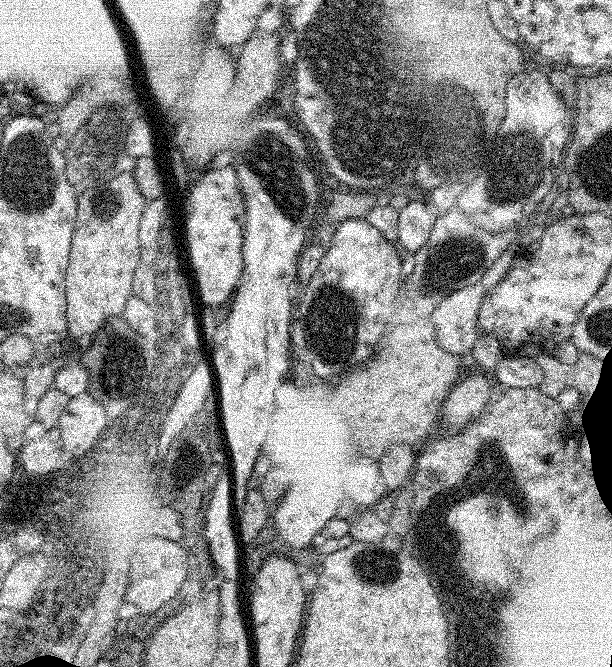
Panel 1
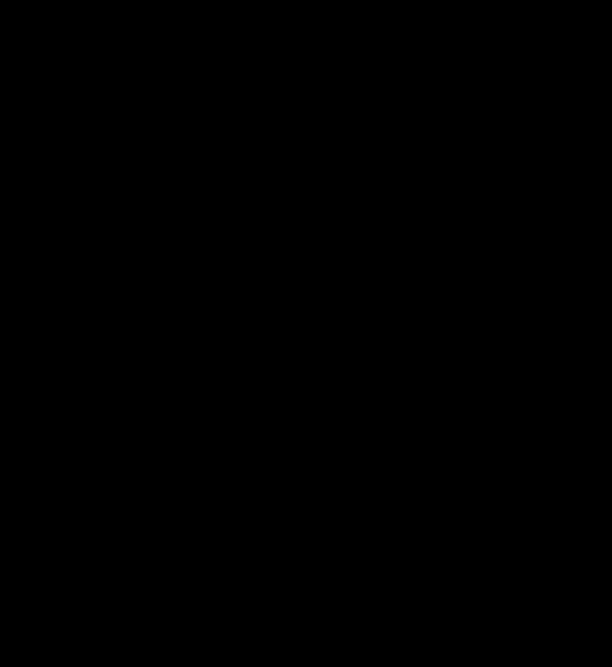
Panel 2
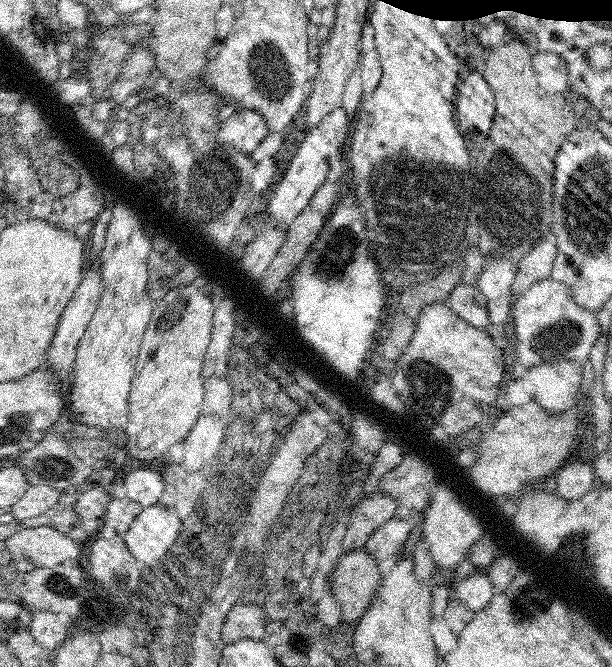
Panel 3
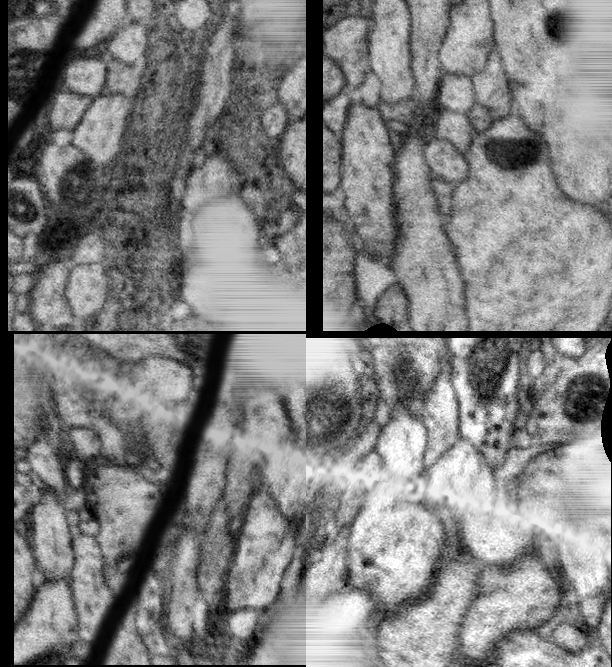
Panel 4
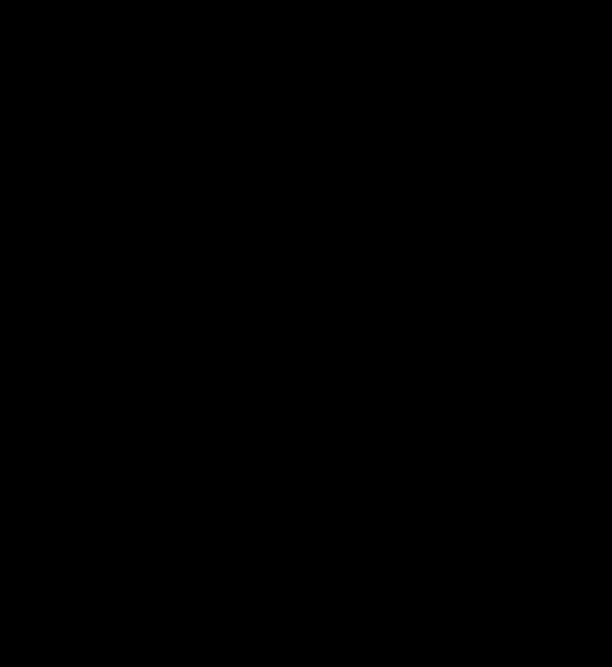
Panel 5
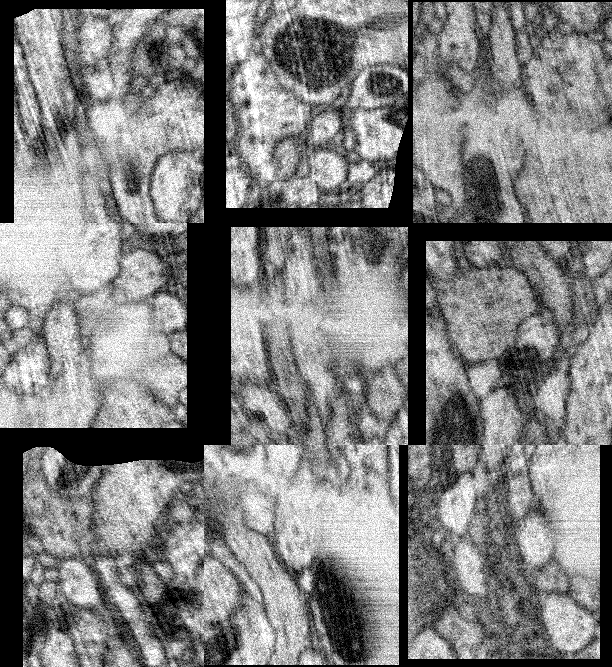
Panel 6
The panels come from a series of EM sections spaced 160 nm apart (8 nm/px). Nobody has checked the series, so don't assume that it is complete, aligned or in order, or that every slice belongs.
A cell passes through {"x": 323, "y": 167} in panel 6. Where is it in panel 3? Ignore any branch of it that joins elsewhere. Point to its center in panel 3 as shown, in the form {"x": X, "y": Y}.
{"x": 46, "y": 546}

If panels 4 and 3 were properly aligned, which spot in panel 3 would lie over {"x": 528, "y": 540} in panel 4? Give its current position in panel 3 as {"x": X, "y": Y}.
{"x": 580, "y": 369}

